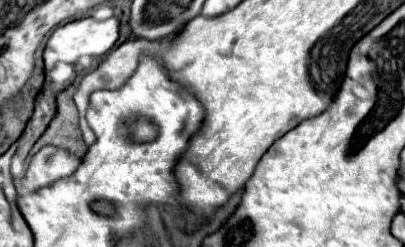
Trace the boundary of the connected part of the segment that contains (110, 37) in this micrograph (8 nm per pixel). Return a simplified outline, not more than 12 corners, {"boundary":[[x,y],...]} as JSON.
{"boundary":[[82,17],[60,25],[44,47],[52,57],[102,57],[118,39],[118,19]]}

